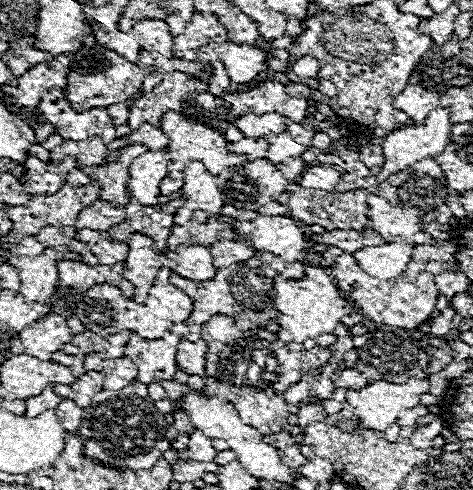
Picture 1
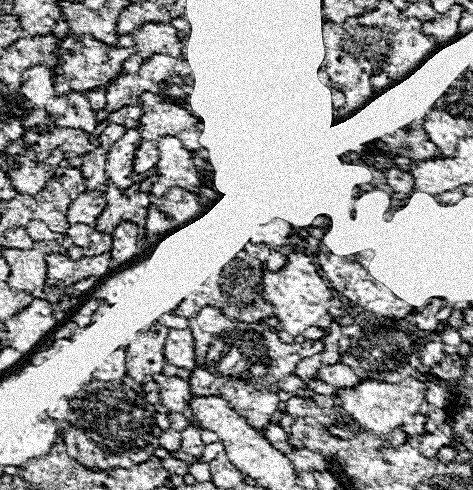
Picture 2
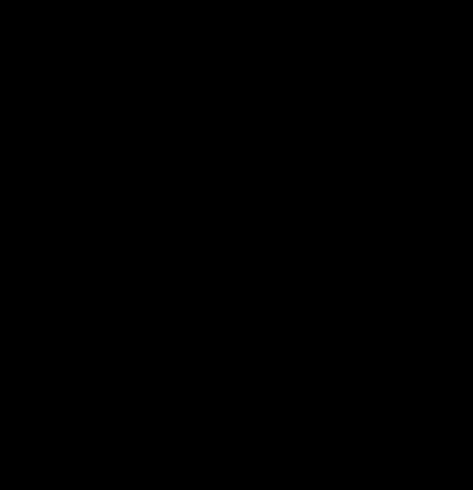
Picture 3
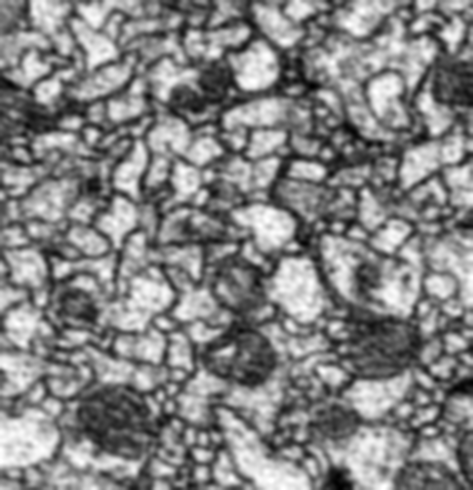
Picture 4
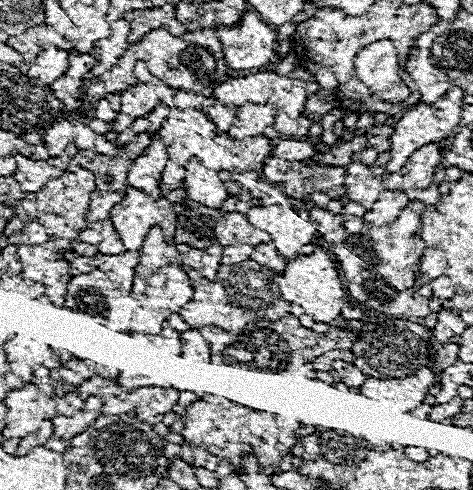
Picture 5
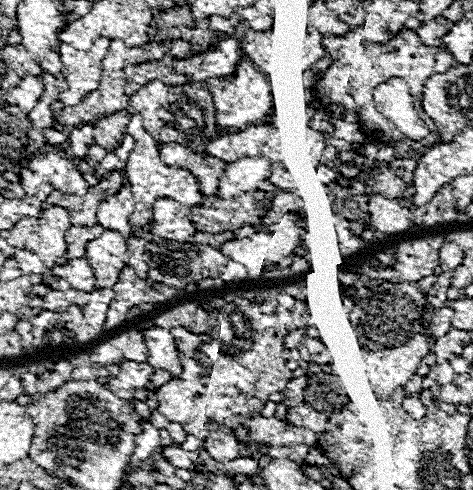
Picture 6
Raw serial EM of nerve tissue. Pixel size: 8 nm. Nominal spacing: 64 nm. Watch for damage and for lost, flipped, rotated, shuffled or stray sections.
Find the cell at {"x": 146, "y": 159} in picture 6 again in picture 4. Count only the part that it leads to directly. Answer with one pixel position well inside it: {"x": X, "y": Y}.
{"x": 171, "y": 136}

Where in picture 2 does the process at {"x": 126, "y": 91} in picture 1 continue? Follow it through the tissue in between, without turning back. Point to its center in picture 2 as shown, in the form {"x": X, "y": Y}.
{"x": 86, "y": 65}

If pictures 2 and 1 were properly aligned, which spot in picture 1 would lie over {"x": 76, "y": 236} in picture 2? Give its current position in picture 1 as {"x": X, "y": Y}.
{"x": 87, "y": 243}

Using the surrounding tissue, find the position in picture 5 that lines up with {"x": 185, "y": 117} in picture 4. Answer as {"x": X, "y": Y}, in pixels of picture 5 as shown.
{"x": 177, "y": 90}

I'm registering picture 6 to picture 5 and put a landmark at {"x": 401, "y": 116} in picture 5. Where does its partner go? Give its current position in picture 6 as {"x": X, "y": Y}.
{"x": 421, "y": 152}

